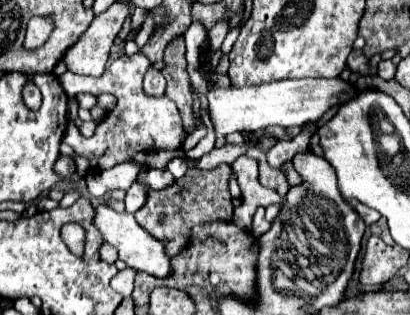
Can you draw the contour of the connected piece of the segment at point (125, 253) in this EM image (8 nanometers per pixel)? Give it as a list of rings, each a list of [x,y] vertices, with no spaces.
[[[100,205],[100,207],[96,207],[94,223],[96,223],[96,227],[100,229],[100,233],[104,235],[104,241],[110,243],[110,245],[114,245],[114,247],[118,249],[120,259],[122,259],[128,267],[132,267],[132,269],[136,269],[136,271],[144,271],[144,273],[154,275],[154,277],[162,277],[162,279],[164,279],[164,277],[170,277],[172,265],[170,265],[170,257],[168,257],[166,251],[164,251],[164,243],[158,241],[158,239],[154,239],[146,229],[142,229],[142,227],[136,223],[134,215],[116,213],[116,211],[112,211],[108,205]]]

